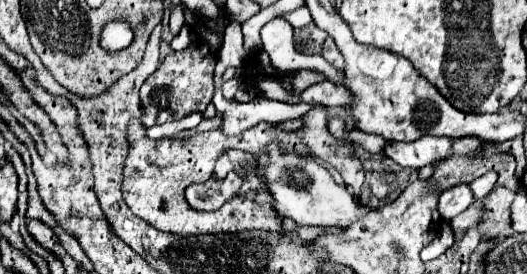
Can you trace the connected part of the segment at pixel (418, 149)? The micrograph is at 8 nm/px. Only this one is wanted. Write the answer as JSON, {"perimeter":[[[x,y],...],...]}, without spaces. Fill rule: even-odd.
{"perimeter":[[[422,137],[422,141],[414,141],[410,145],[402,145],[398,141],[386,143],[386,157],[396,161],[402,167],[422,169],[426,165],[444,161],[452,155],[452,139],[448,137]]]}

